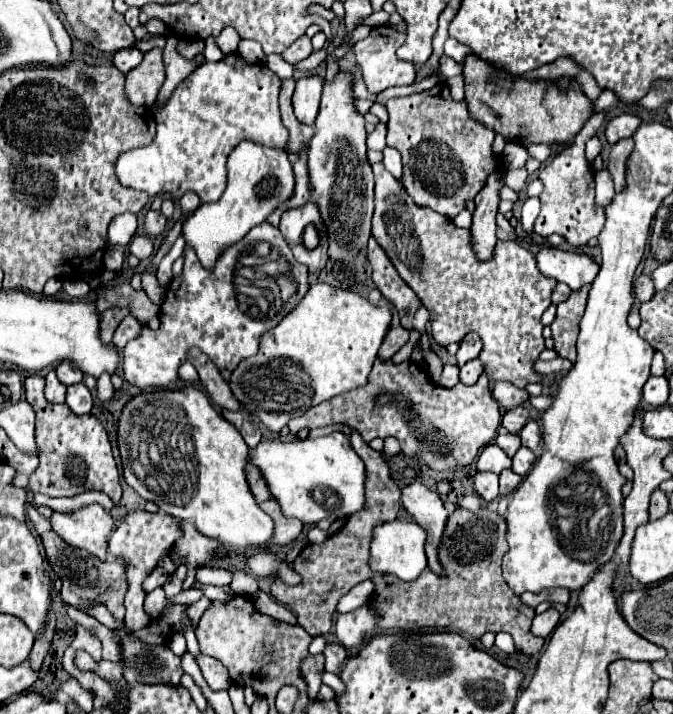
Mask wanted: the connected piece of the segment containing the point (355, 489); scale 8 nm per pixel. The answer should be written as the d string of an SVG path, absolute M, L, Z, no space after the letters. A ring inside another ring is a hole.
M334 431L326 437L306 439L306 441L260 441L260 445L256 445L254 451L250 451L248 463L256 465L260 469L260 473L268 485L270 497L274 497L278 501L284 517L296 517L302 523L316 525L324 517L346 519L364 507L364 463L354 453L350 439L338 431ZM316 487L324 491L322 503L316 503L312 499L312 491Z

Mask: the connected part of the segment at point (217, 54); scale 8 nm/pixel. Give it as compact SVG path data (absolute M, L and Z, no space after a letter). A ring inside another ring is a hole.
M206 39L206 49L204 49L204 59L206 61L220 61L224 53L214 45L214 39Z

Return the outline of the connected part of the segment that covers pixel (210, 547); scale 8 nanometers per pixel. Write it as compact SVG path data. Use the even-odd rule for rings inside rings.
M180 521L178 527L182 531L182 537L174 541L168 557L172 559L172 563L176 567L186 565L188 573L182 583L182 589L190 589L196 583L196 571L200 567L214 567L214 563L216 563L214 557L222 557L222 551L226 555L230 555L230 553L234 553L234 549L226 549L218 541L212 541L210 537L196 533L196 527L188 521Z

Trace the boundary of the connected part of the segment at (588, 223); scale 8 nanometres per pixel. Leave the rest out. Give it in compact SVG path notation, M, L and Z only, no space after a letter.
M604 111L590 117L590 121L584 125L584 129L574 137L574 143L570 147L562 149L550 163L546 163L538 171L538 179L544 185L542 193L538 195L542 209L540 209L540 215L538 215L536 225L534 225L534 231L538 235L548 237L548 235L556 233L556 235L564 237L566 243L570 243L574 247L582 247L592 237L600 235L600 231L604 227L604 209L598 207L594 201L594 169L584 155L584 143L590 137L594 137L596 129L602 125L596 121L604 121L605 118Z

